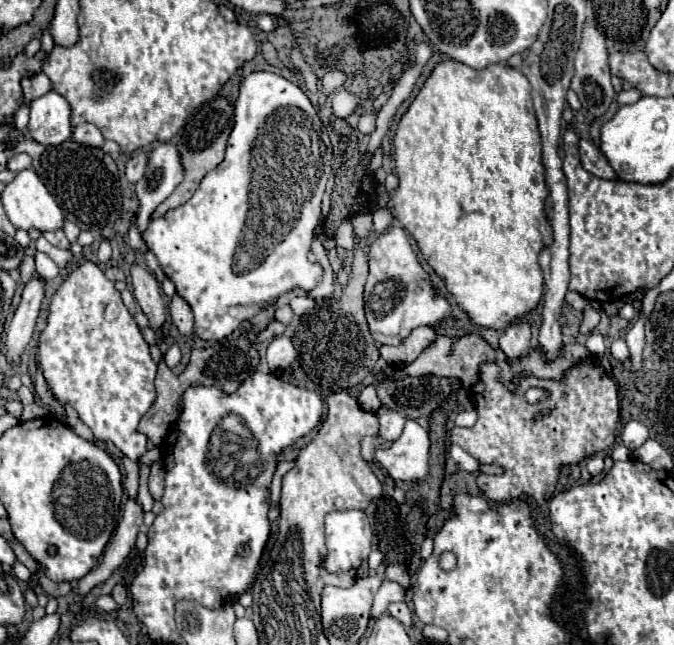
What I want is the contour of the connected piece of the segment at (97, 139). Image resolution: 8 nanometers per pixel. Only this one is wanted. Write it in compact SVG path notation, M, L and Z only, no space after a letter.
M91 123L77 125L77 127L73 129L73 137L71 137L71 139L73 139L73 141L79 141L81 145L91 145L91 147L101 147L101 145L105 143L101 131L99 131L95 125L91 125Z

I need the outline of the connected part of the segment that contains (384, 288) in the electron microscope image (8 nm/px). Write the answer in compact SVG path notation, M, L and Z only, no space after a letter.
M389 227L369 247L369 277L365 285L365 315L373 341L379 345L399 345L413 329L433 325L449 315L449 303L431 287L427 273L401 227Z

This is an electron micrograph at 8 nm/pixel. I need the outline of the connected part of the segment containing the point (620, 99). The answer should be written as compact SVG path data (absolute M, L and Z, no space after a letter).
M629 87L629 89L623 89L619 95L617 95L617 103L619 105L627 105L627 103L635 103L639 101L643 95L637 87Z

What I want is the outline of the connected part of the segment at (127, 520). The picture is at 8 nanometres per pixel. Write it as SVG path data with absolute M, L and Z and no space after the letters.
M127 501L123 511L123 521L119 521L111 541L107 543L99 567L95 567L91 573L87 573L83 579L77 581L77 595L87 595L95 587L103 585L113 575L113 571L117 571L125 563L129 551L135 545L135 537L141 525L143 525L141 507L135 501Z

